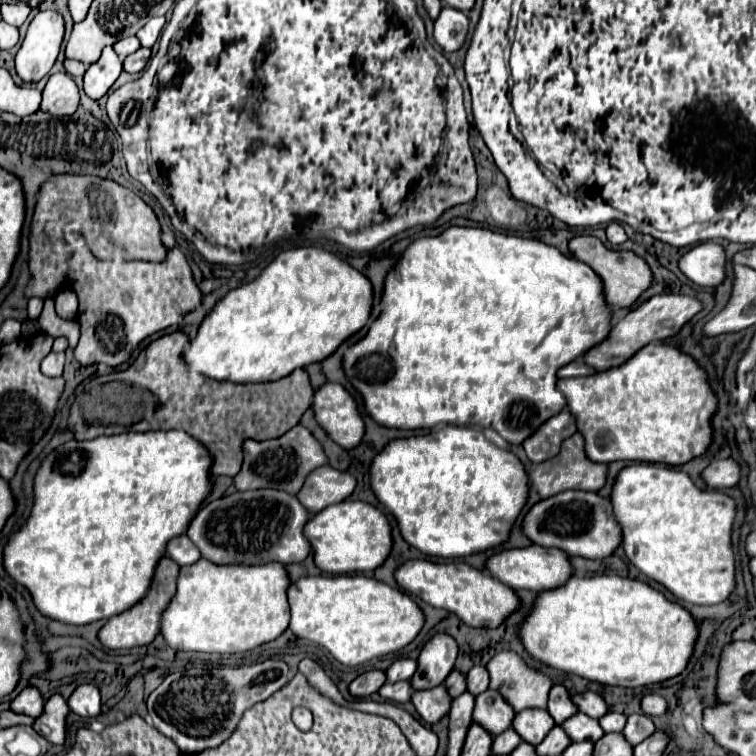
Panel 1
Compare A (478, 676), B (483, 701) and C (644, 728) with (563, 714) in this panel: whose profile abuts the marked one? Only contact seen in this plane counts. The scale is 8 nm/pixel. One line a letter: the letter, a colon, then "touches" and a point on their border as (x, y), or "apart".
A: apart
B: apart
C: apart

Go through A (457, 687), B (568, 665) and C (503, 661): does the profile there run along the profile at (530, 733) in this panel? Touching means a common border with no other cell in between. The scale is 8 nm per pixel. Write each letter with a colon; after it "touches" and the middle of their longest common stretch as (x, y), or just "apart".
A: apart
B: apart
C: touches (531, 708)

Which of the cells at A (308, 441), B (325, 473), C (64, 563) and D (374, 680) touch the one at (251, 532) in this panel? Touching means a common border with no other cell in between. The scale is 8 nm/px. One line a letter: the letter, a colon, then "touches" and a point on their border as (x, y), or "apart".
A: touches (268, 488)
B: touches (303, 506)
C: touches (192, 520)
D: apart

